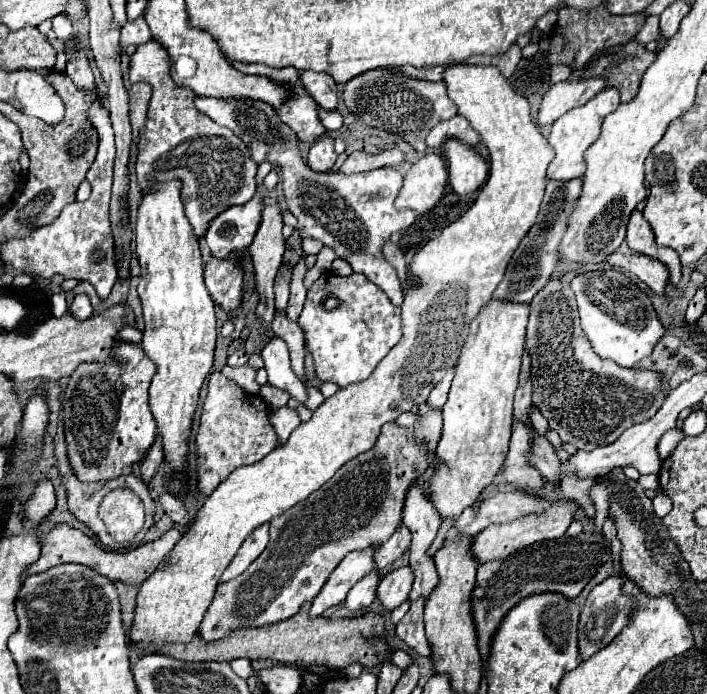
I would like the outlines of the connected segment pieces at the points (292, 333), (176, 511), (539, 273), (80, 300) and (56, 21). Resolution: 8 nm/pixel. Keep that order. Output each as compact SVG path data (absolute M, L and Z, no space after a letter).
M276 311L274 321L272 321L272 331L276 337L280 337L288 345L290 357L292 357L292 369L296 371L298 377L304 379L304 335L302 335L302 329L292 319L288 319L288 315L284 311Z
M162 493L162 495L156 499L156 503L164 509L164 513L166 513L168 517L172 517L174 523L180 523L180 525L188 525L188 523L190 523L190 517L188 517L188 513L186 513L186 509L184 509L184 503L182 503L180 499L174 499L172 495Z
M582 177L572 179L572 181L548 181L544 201L538 213L536 223L530 227L518 249L514 251L506 275L500 281L498 289L494 291L494 297L506 299L506 301L518 301L518 303L530 303L532 297L548 283L550 275L554 273L558 265L558 247L562 241L562 235L568 229L568 219L574 211L574 203L578 201L582 193Z
M76 295L74 301L70 303L68 311L74 315L74 319L78 319L78 321L86 321L86 319L90 319L90 315L92 315L94 309L92 309L90 299L88 299L86 295Z
M56 15L52 19L52 31L56 33L56 39L64 45L64 51L70 51L70 41L74 41L74 31L72 31L72 23L68 17Z

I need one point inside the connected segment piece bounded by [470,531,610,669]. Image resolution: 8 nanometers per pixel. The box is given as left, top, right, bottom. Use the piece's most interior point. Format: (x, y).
(566, 565)

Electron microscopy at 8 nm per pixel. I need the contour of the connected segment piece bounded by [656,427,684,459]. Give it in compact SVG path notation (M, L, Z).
M678 427L666 431L666 433L662 435L662 439L658 441L658 447L656 447L656 449L658 449L658 457L660 457L660 459L670 457L670 455L674 453L674 449L678 447L678 443L680 443L682 437L684 437L684 431L678 429Z

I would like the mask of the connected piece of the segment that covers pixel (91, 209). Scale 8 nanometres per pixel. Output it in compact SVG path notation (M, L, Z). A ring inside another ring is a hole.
M98 95L94 97L90 109L86 111L88 123L98 133L98 153L88 169L86 179L78 187L78 201L84 203L70 203L62 209L56 221L46 227L32 231L24 239L10 239L2 245L2 259L10 263L16 271L52 279L54 275L62 275L64 279L80 279L94 285L100 299L106 299L118 279L118 271L114 265L114 235L108 219L108 205L110 205L110 189L112 189L112 167L114 167L114 131L110 123L110 115L102 105ZM92 185L92 195L90 195ZM90 197L90 199L88 199ZM88 199L88 201L86 201Z

